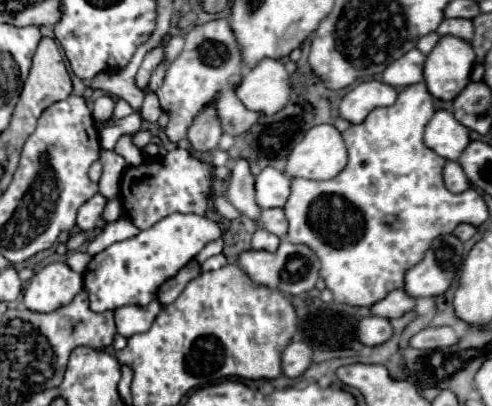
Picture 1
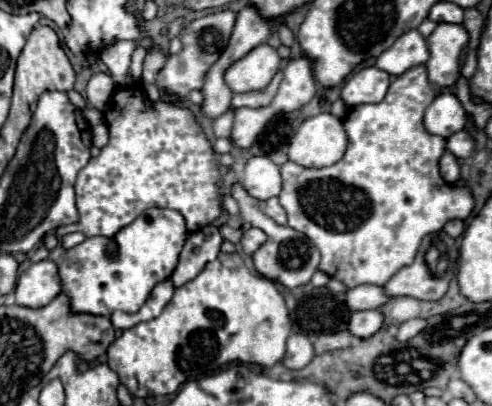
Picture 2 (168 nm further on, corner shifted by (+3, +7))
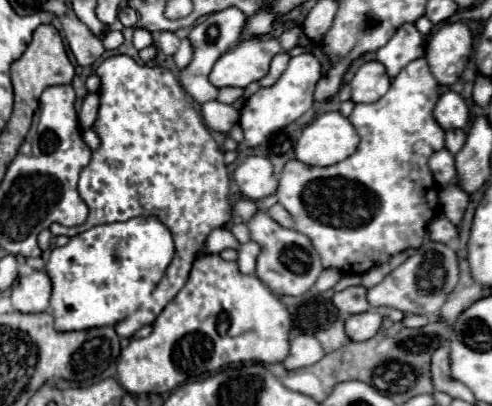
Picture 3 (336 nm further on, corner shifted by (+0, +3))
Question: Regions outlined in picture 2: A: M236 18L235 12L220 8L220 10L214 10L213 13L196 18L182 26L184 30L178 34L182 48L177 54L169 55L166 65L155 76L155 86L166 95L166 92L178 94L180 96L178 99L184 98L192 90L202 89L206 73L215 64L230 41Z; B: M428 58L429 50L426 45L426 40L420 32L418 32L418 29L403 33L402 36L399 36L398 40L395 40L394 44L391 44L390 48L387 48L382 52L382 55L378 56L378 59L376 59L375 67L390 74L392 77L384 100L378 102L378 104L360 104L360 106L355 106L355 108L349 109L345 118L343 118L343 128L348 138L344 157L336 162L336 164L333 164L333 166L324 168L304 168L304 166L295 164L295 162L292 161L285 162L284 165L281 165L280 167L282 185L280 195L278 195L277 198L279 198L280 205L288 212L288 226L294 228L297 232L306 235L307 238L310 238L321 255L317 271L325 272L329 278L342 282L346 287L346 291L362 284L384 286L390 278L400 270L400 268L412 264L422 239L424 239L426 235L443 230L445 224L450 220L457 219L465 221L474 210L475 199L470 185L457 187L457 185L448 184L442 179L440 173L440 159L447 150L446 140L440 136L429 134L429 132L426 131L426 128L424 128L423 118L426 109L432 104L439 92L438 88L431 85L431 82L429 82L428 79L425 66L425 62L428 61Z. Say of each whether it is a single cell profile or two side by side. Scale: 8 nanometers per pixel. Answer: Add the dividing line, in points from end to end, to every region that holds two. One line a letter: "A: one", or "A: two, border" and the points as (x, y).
A: one
B: two, border (424, 65), (418, 64), (410, 67), (400, 75), (392, 78)

